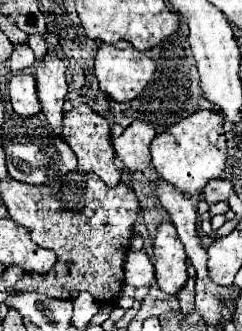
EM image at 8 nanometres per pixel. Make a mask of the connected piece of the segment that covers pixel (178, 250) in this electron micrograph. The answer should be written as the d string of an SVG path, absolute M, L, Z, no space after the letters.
M167 221L157 227L157 235L153 241L153 265L157 285L163 293L177 295L185 287L189 279L187 255L183 243L175 233L175 227Z

